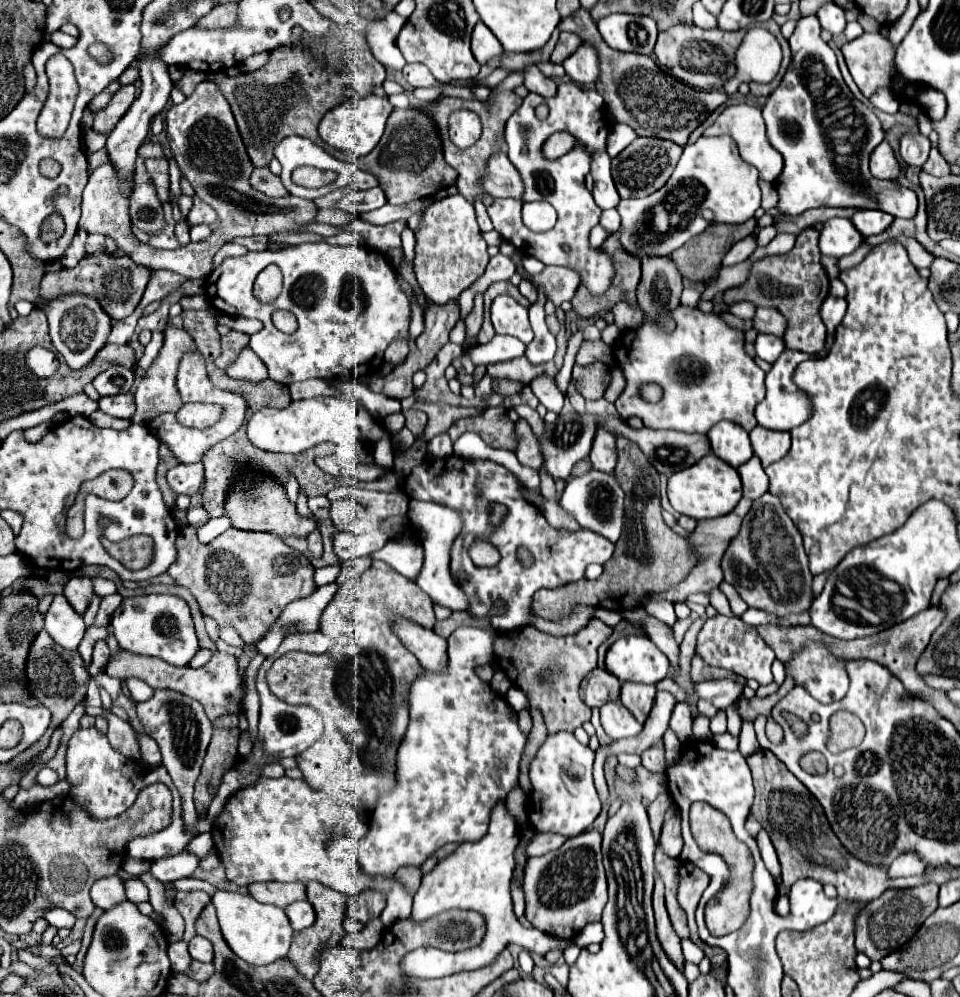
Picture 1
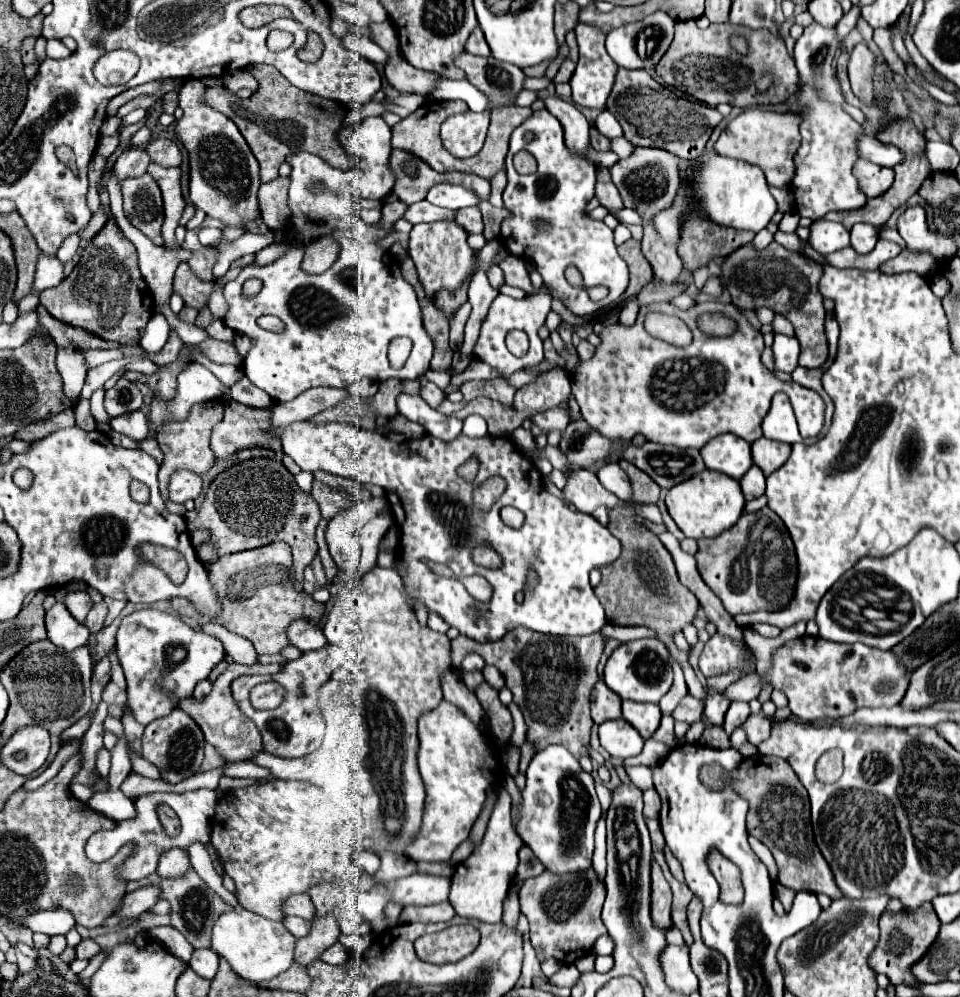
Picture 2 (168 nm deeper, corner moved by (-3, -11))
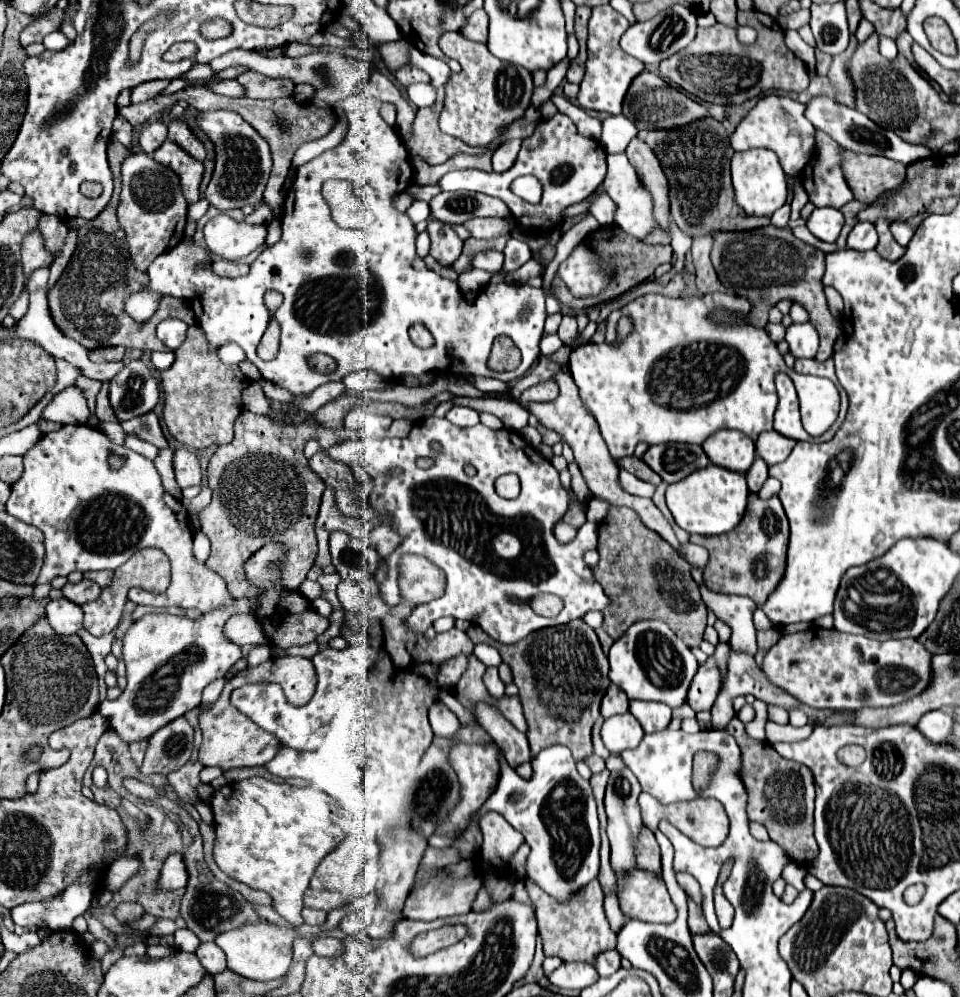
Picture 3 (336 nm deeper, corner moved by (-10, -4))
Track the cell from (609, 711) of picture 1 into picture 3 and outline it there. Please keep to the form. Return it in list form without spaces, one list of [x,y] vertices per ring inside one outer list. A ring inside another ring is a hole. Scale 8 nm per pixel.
[[[631,713],[609,717],[601,727],[601,739],[609,753],[615,755],[619,755],[625,749],[635,749],[643,735],[643,727]]]

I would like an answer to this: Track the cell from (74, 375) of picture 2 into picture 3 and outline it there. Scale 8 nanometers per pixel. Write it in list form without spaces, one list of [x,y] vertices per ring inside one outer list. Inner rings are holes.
[[[73,385],[63,389],[59,395],[53,397],[53,401],[43,409],[41,419],[45,421],[57,421],[57,423],[87,423],[91,417],[91,411],[85,403],[83,393]]]

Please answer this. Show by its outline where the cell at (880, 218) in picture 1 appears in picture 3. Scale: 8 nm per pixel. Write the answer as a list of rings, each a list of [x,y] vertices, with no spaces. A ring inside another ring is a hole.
[[[857,223],[851,229],[851,235],[847,237],[847,247],[855,251],[869,251],[877,245],[877,231],[873,223]]]

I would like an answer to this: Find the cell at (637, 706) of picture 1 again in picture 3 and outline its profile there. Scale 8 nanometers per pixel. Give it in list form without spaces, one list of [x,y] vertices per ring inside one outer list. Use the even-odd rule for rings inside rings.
[[[631,701],[629,711],[633,717],[641,723],[645,733],[655,733],[661,731],[669,725],[671,721],[671,709],[665,703],[655,703],[655,701]]]

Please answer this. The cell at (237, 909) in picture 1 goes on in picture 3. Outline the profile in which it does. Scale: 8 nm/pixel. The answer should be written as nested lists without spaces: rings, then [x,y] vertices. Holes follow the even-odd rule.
[[[253,923],[253,925],[245,925],[227,933],[221,933],[215,943],[225,951],[227,957],[227,969],[231,969],[233,973],[247,977],[247,979],[255,979],[255,981],[271,981],[271,979],[279,979],[287,973],[289,965],[291,965],[291,957],[293,957],[293,939],[299,933],[315,933],[319,935],[319,931],[323,931],[321,927],[309,927],[309,925],[301,925],[295,929],[285,929],[279,925],[265,925],[265,923]]]

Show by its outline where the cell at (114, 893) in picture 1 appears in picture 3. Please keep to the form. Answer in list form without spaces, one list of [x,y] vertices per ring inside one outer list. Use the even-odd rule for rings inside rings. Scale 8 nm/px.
[[[171,853],[167,857],[167,861],[163,863],[163,871],[161,871],[161,877],[159,877],[159,887],[171,891],[171,889],[185,887],[187,881],[189,881],[189,875],[187,875],[181,853]]]

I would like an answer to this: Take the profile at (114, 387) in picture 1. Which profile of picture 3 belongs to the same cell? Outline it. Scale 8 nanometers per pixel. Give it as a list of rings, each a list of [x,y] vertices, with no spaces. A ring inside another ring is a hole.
[[[131,359],[111,381],[109,401],[119,423],[151,413],[159,403],[159,381],[155,371],[141,359]]]

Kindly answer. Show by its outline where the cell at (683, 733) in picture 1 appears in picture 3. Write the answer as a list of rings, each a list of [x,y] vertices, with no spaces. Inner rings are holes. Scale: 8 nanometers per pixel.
[[[709,657],[705,663],[699,665],[697,675],[693,677],[693,685],[689,689],[687,703],[695,711],[709,711],[717,699],[717,693],[721,691],[721,673],[717,667],[717,661]]]

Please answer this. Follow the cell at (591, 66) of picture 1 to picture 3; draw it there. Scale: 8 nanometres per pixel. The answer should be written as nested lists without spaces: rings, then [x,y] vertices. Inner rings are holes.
[[[611,5],[593,7],[593,15],[589,19],[587,71],[585,71],[585,77],[581,83],[581,91],[577,95],[577,103],[583,109],[595,109],[595,111],[605,111],[609,115],[619,115],[623,97],[625,97],[631,81],[645,69],[641,61],[627,55],[619,45],[619,39],[627,27],[629,27],[629,21],[621,13],[617,13]]]

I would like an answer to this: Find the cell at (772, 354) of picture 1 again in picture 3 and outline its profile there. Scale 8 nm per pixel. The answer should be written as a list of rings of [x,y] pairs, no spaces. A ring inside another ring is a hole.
[[[793,323],[791,327],[787,327],[787,343],[789,343],[789,351],[797,357],[815,357],[817,347],[819,347],[819,335],[817,329],[813,327],[813,323]]]

